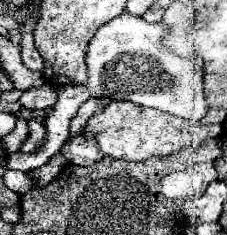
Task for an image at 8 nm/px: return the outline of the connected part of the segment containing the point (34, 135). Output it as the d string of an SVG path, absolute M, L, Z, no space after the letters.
M28 121L29 135L25 142L22 142L22 152L32 152L36 150L36 146L41 146L46 137L46 130L43 123L36 121Z

